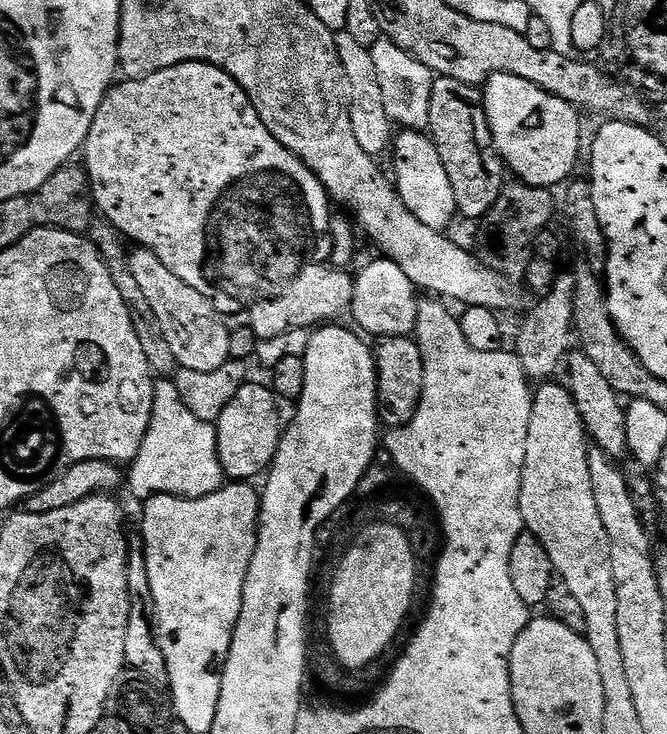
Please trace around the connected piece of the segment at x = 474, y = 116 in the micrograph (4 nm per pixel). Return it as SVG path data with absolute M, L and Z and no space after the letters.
M436 76L432 81L427 131L450 178L457 213L479 221L498 202L506 183L506 165L492 141L481 89L454 78Z

